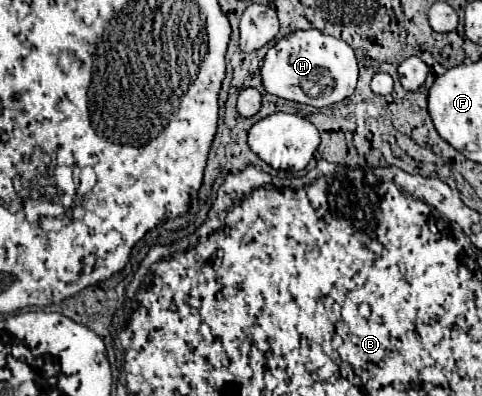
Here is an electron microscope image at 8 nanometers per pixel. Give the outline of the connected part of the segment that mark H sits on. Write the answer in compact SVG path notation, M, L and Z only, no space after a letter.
M295 30L271 46L263 58L261 80L269 94L283 100L323 108L345 100L357 84L357 60L353 48L319 30Z

